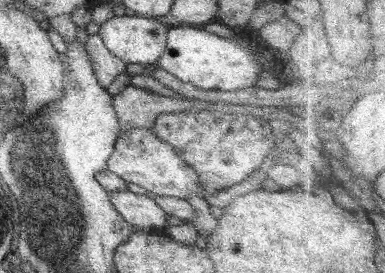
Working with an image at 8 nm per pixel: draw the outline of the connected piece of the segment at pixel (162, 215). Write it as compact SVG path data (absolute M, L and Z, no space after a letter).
M130 191L112 192L109 193L111 204L116 209L116 212L120 213L120 216L124 218L126 222L133 224L137 230L148 232L161 232L168 225L168 213L148 195L139 196Z

